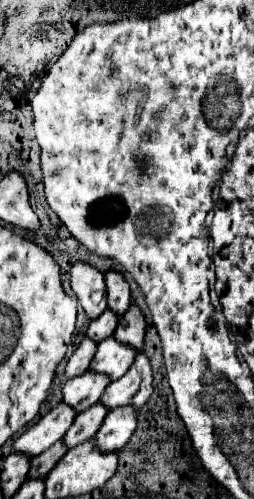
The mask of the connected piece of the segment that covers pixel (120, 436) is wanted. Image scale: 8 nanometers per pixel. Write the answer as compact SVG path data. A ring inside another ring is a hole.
M134 408L110 410L92 440L94 446L100 452L118 452L120 448L124 448L124 444L136 430L136 414L138 412Z

